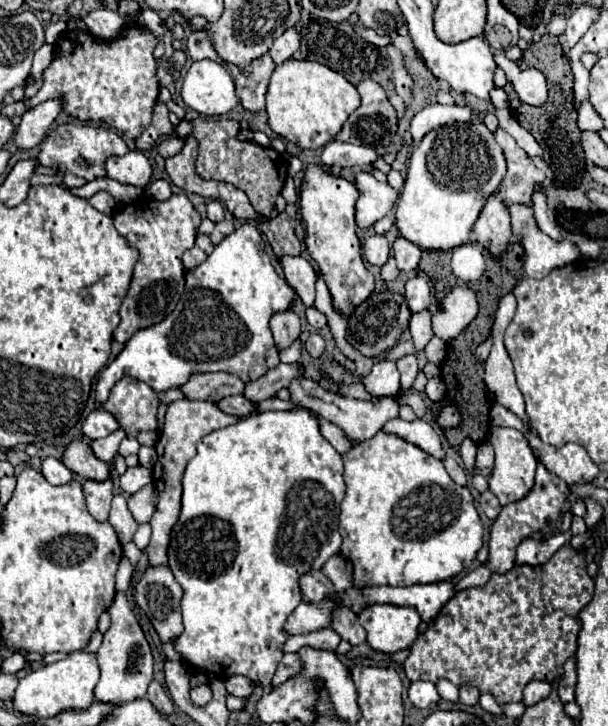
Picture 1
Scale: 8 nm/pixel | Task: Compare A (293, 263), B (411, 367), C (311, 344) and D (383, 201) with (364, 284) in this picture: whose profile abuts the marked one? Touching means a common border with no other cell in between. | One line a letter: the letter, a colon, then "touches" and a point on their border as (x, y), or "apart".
A: touches (313, 263)
B: apart
C: apart
D: touches (355, 203)

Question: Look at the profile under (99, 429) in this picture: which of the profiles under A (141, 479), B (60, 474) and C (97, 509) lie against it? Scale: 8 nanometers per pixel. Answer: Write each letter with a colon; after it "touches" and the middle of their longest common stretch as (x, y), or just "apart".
A: apart
B: apart
C: apart

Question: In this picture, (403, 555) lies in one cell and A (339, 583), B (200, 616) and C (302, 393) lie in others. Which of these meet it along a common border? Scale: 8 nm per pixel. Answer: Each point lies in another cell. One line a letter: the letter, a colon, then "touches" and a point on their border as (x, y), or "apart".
A: touches (352, 568)
B: touches (341, 503)
C: touches (367, 439)

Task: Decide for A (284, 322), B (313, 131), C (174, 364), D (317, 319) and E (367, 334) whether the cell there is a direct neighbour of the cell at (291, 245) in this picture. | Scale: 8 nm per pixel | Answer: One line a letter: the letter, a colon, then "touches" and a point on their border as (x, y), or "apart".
A: apart
B: apart
C: touches (259, 229)
D: apart
E: apart

